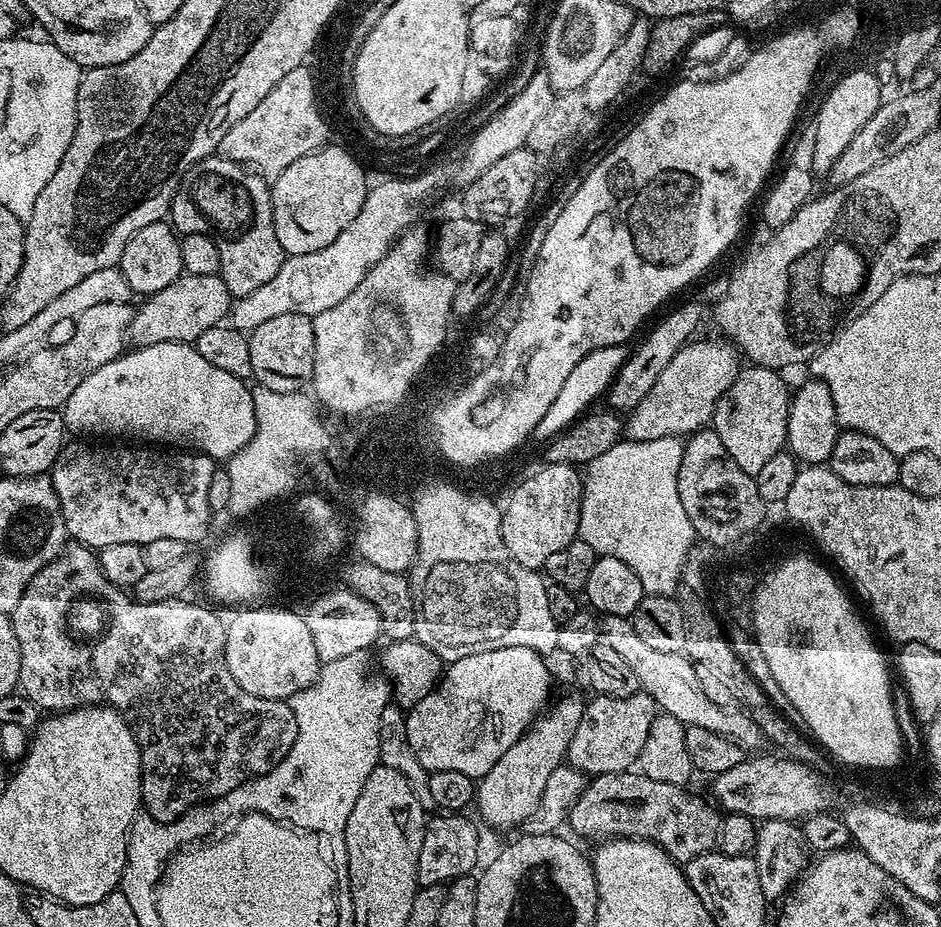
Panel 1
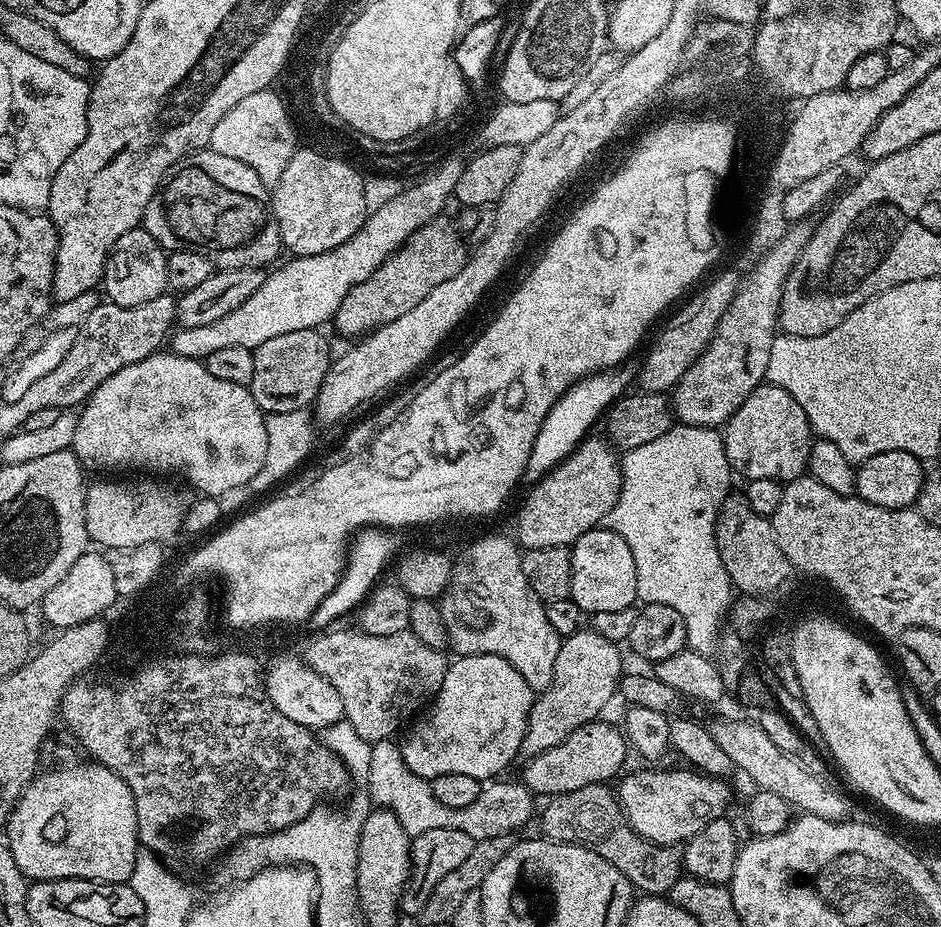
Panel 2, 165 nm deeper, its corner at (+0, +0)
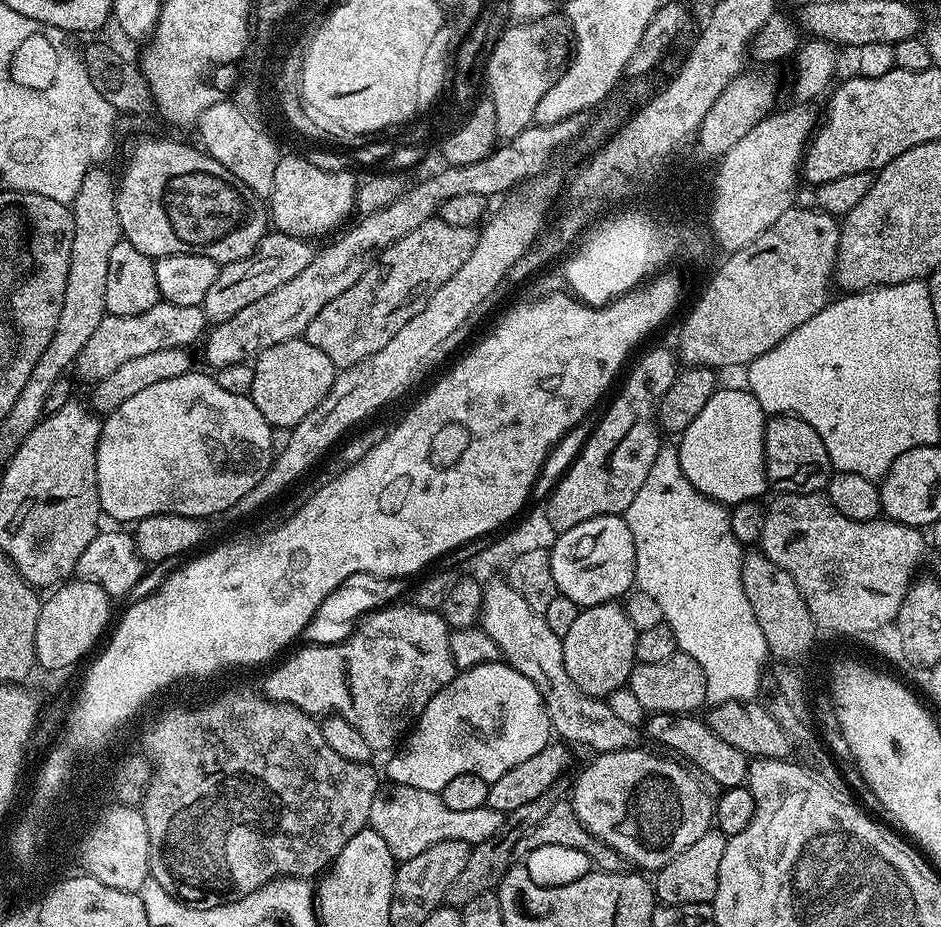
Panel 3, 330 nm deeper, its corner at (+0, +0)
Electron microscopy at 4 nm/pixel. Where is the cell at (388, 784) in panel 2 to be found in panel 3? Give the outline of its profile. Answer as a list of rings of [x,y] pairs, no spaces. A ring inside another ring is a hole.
[[[401,784],[391,790],[393,792],[385,800],[378,798],[372,803],[368,823],[375,832],[382,834],[386,846],[390,846],[390,854],[398,862],[422,854],[422,850],[434,846],[434,842],[457,840],[470,845],[481,844],[504,824],[505,813],[487,806],[478,810],[450,810],[437,793]]]

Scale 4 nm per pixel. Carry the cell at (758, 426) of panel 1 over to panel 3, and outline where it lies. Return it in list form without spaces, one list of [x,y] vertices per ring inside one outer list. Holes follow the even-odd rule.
[[[785,414],[772,416],[764,426],[764,469],[768,475],[769,485],[777,493],[781,492],[819,492],[823,493],[828,480],[834,475],[826,446],[818,438],[818,430],[802,418]]]

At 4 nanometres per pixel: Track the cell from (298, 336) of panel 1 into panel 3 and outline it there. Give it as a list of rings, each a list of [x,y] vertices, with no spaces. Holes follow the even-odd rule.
[[[303,338],[278,342],[278,346],[270,346],[255,357],[252,364],[254,370],[254,386],[251,398],[254,406],[262,410],[262,418],[273,428],[293,428],[310,410],[314,410],[330,394],[336,381],[338,370],[318,346],[310,346]]]

